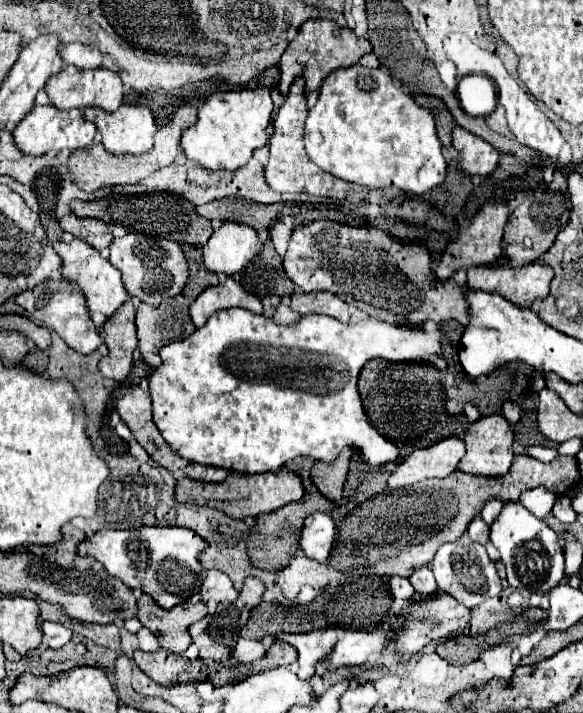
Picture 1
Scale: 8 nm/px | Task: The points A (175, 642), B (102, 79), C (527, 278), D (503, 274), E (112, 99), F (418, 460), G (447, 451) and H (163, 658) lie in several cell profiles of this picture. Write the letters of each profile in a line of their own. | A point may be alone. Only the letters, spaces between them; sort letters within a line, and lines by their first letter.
A
B E
C D
F G
H

